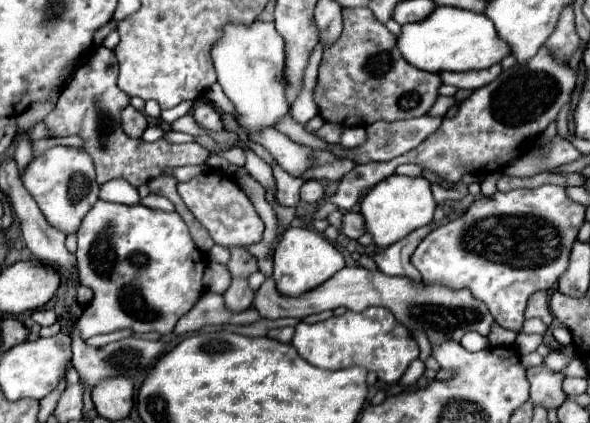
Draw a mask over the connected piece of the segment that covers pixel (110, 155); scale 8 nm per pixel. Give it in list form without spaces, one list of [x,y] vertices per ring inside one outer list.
[[[99,46],[91,52],[89,60],[75,72],[73,82],[61,92],[59,102],[53,112],[45,116],[45,126],[55,138],[79,134],[83,140],[83,150],[93,158],[97,184],[105,184],[113,178],[123,178],[133,186],[139,186],[151,178],[163,174],[167,166],[185,164],[205,164],[209,152],[197,142],[173,144],[165,138],[157,142],[147,142],[143,138],[131,138],[121,128],[121,112],[129,104],[129,96],[117,86],[117,58],[115,52]]]

